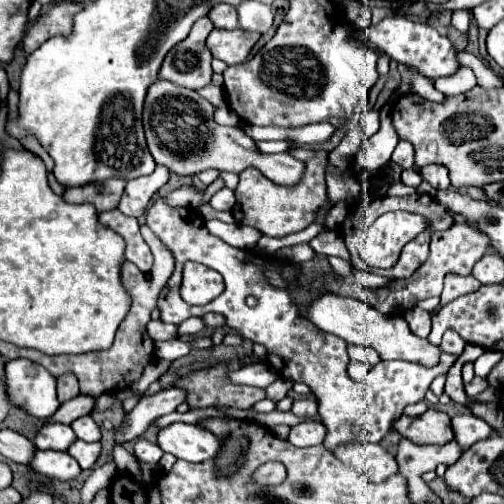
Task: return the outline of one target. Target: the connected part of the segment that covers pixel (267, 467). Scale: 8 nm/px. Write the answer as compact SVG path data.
M266 462L254 474L252 482L258 486L278 486L286 480L286 468L282 462Z

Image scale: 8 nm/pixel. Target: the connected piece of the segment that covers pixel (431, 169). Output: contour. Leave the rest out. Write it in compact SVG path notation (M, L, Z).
M430 164L420 168L420 176L424 182L428 182L432 188L436 190L448 190L450 188L450 178L448 178L448 170L440 164Z

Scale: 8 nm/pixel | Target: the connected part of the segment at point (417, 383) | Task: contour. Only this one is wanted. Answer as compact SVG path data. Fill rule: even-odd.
M158 198L148 208L146 224L176 260L176 268L158 296L160 320L178 326L192 316L204 316L208 312L224 314L232 330L252 342L260 342L266 348L268 364L278 370L280 378L304 382L310 386L318 402L320 422L328 430L324 446L330 452L348 442L380 442L394 428L394 422L402 416L402 410L408 404L422 402L430 382L438 374L446 374L456 360L456 356L452 354L442 354L440 364L434 368L424 368L402 360L378 362L374 368L370 368L368 378L364 382L354 382L346 372L350 362L348 344L342 342L338 336L326 334L314 324L310 324L308 304L296 302L296 294L302 286L300 274L294 276L294 282L288 288L270 286L268 278L264 278L262 266L258 262L246 262L248 258L244 258L244 250L222 242L218 236L212 236L194 210L182 206L172 208L166 204L166 198ZM186 260L200 262L222 274L226 288L210 304L192 306L180 296L180 276ZM246 296L256 296L258 306L250 308L244 302Z

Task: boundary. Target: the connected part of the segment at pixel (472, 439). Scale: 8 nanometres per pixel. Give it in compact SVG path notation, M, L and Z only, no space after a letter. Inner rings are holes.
M458 414L452 418L452 428L456 434L456 442L462 450L468 450L472 444L486 440L492 434L492 428L474 414Z

